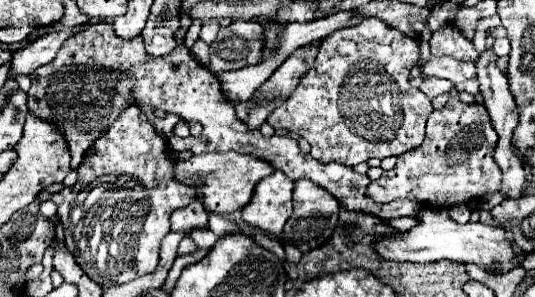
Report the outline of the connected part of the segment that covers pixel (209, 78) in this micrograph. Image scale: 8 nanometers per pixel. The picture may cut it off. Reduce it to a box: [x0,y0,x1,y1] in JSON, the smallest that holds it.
[27,29,421,219]

